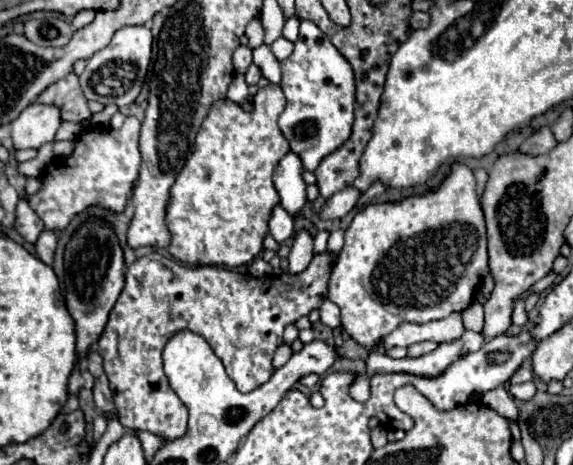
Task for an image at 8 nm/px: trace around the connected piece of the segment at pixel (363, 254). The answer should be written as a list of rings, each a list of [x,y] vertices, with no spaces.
[[[454,165],[450,175],[442,181],[442,185],[436,191],[430,191],[426,195],[420,197],[408,197],[400,203],[384,203],[384,205],[368,205],[366,209],[358,211],[356,217],[352,219],[350,227],[344,233],[344,247],[338,253],[336,265],[332,267],[330,273],[330,281],[328,281],[328,299],[332,303],[336,303],[340,307],[340,319],[342,319],[342,329],[352,335],[356,339],[356,343],[364,345],[364,347],[374,347],[378,345],[378,341],[382,341],[388,333],[392,333],[400,323],[408,321],[408,323],[428,323],[434,319],[442,319],[448,317],[454,311],[464,311],[472,301],[474,301],[474,293],[478,291],[478,287],[482,285],[484,277],[490,273],[488,269],[488,253],[486,253],[486,227],[484,227],[484,213],[480,207],[480,201],[476,197],[476,181],[474,181],[474,173],[472,169],[468,169],[466,165]]]

